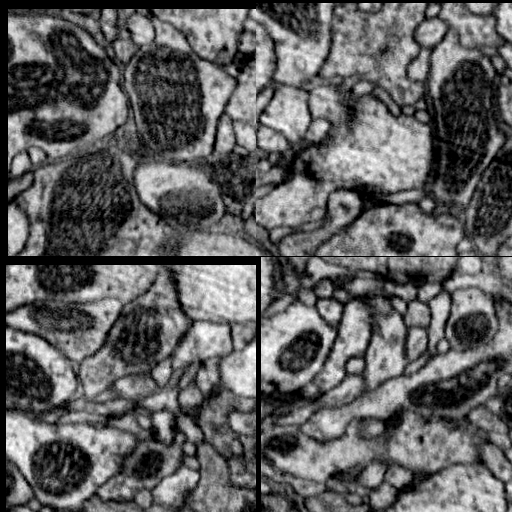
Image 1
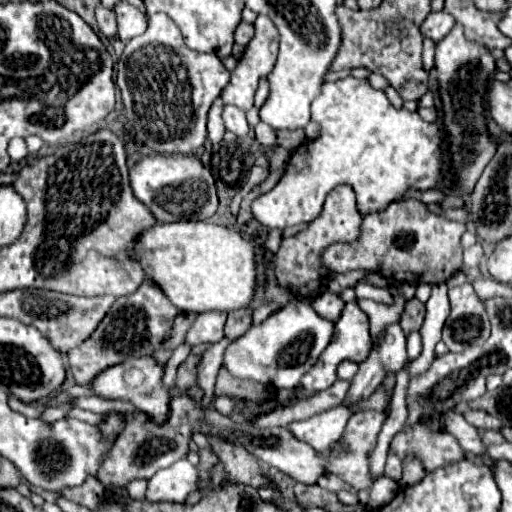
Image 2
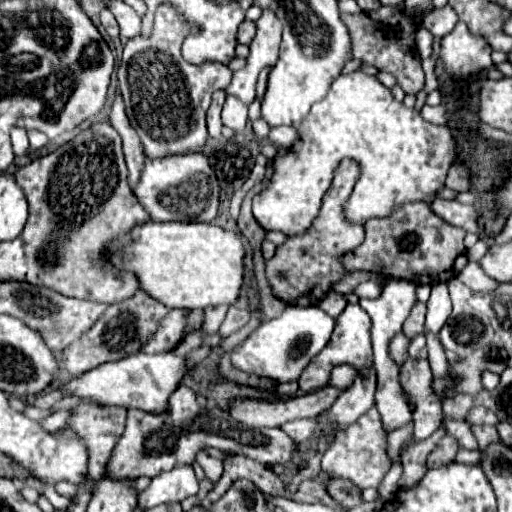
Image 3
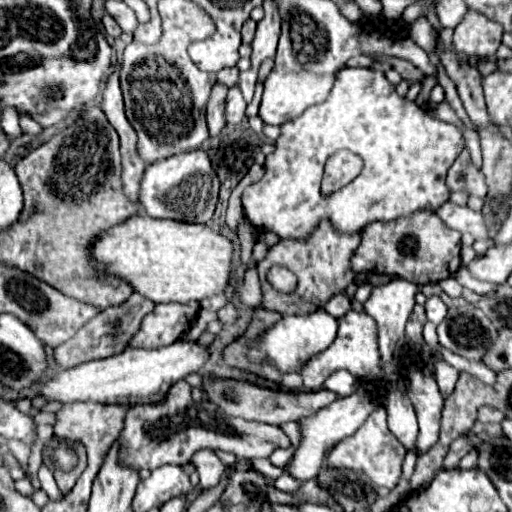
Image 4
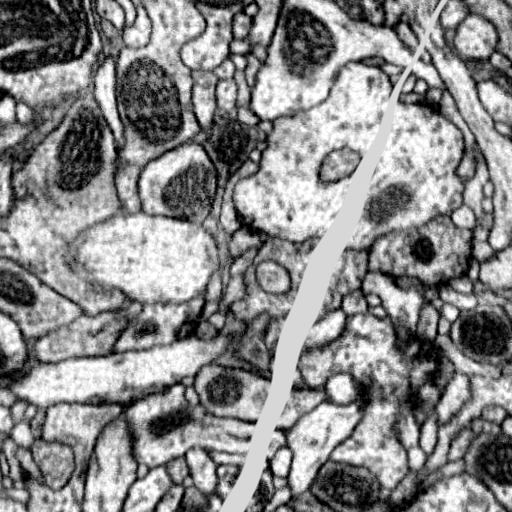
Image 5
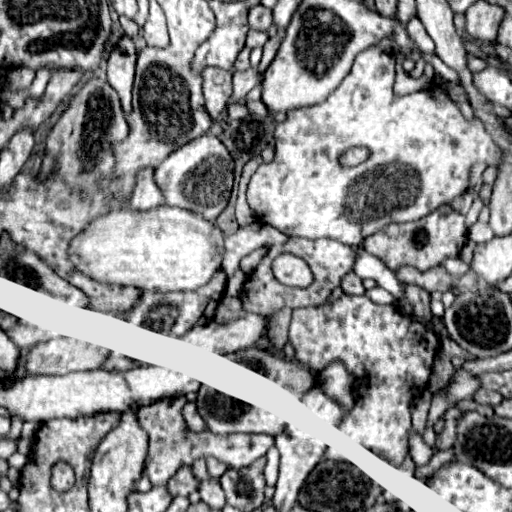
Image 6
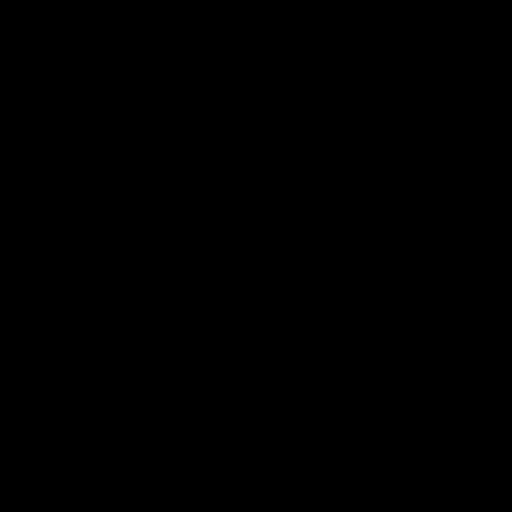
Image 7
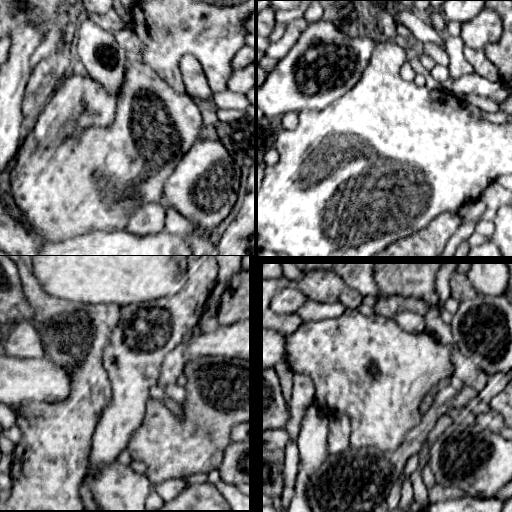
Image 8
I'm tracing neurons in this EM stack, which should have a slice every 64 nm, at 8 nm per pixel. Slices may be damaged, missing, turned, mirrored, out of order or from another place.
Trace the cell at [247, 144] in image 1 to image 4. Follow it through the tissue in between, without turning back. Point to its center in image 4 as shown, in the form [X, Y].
[235, 108]

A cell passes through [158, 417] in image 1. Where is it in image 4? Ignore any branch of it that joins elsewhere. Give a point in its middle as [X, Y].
[144, 376]

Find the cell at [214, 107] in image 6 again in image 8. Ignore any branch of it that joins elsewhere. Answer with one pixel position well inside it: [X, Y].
[195, 80]

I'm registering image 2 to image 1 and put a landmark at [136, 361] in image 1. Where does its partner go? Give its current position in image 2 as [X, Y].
[131, 352]

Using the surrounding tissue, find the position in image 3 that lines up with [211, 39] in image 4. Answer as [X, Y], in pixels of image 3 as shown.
[206, 39]

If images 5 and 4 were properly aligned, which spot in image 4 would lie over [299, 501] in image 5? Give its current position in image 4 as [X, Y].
[299, 497]

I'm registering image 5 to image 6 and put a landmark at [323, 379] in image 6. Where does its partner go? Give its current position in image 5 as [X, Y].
[324, 394]

